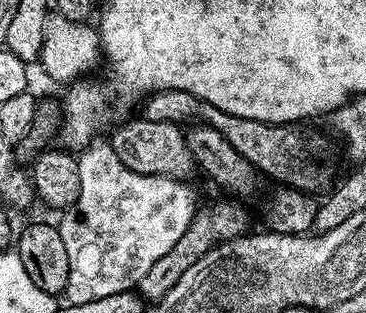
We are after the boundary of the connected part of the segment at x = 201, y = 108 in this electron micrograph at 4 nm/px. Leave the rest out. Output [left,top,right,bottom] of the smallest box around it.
[142,89,332,194]

